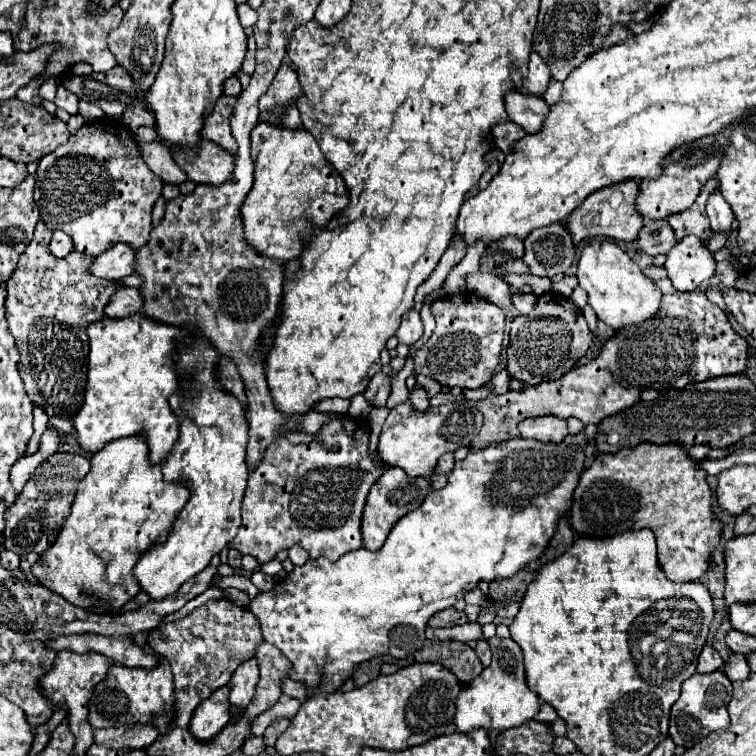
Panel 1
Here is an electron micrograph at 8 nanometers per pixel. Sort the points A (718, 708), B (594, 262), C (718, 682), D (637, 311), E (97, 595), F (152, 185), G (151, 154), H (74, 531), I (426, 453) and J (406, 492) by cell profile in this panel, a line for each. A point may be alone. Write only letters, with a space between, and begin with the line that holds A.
A C
B D
E H
F
G
I
J

